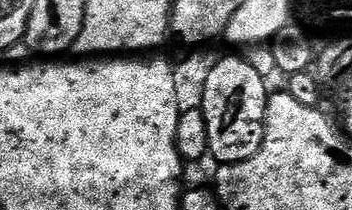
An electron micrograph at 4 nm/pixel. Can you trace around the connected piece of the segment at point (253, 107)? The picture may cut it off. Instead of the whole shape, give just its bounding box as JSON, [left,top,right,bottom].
[201,56,270,164]

